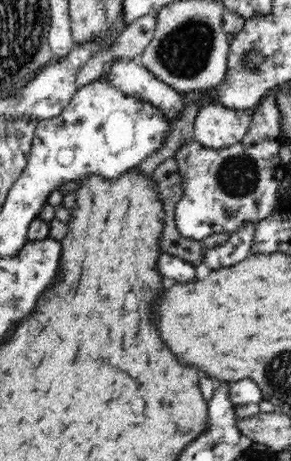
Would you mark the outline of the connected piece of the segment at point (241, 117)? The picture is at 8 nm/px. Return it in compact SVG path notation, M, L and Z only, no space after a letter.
M219 103L202 105L193 120L193 137L208 149L230 147L242 141L250 122L251 115L244 110L224 107Z

